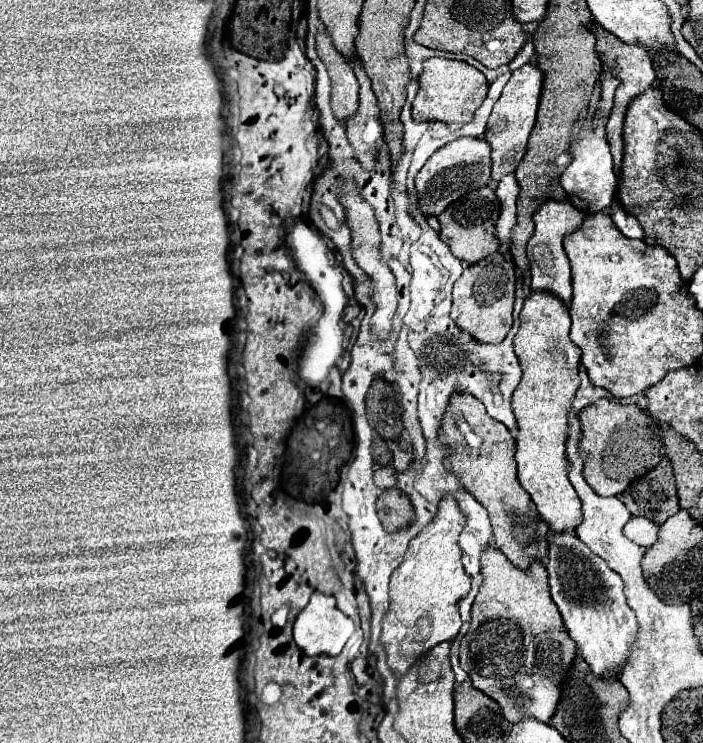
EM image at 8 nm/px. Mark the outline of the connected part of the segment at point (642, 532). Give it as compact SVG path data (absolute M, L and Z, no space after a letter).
M632 517L628 525L624 525L624 535L640 547L650 547L658 539L658 525L646 517Z

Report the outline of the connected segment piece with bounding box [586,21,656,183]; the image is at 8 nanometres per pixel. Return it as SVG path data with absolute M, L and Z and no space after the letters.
M586 23L586 27L592 31L592 35L596 37L596 53L598 59L602 63L602 67L610 69L610 73L620 81L616 95L614 95L614 107L610 111L610 117L606 121L606 139L614 157L614 171L618 175L618 183L620 183L620 163L622 163L622 153L624 153L624 139L622 139L622 129L624 129L624 115L628 109L630 99L634 99L636 95L642 95L648 87L652 87L656 73L654 73L654 65L650 61L650 55L644 47L640 45L626 45L624 41L620 41L616 35L604 31L604 27L600 27L598 23Z

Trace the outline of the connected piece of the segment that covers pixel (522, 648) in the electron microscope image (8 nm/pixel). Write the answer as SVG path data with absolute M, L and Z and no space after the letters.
M490 545L490 549L484 551L484 559L480 559L480 571L484 581L472 603L470 629L460 641L460 667L470 675L476 689L500 705L502 715L510 723L518 723L520 719L550 723L560 701L560 681L574 661L576 645L572 643L568 631L564 631L560 611L556 611L556 605L550 599L546 567L542 563L532 563L528 571L520 571L500 549Z

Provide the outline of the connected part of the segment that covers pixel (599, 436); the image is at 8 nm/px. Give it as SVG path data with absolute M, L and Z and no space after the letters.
M600 399L598 403L584 407L578 413L578 419L582 429L580 457L584 459L584 479L590 483L596 495L620 495L632 481L660 463L664 431L654 425L648 419L646 411L642 411L640 407Z

